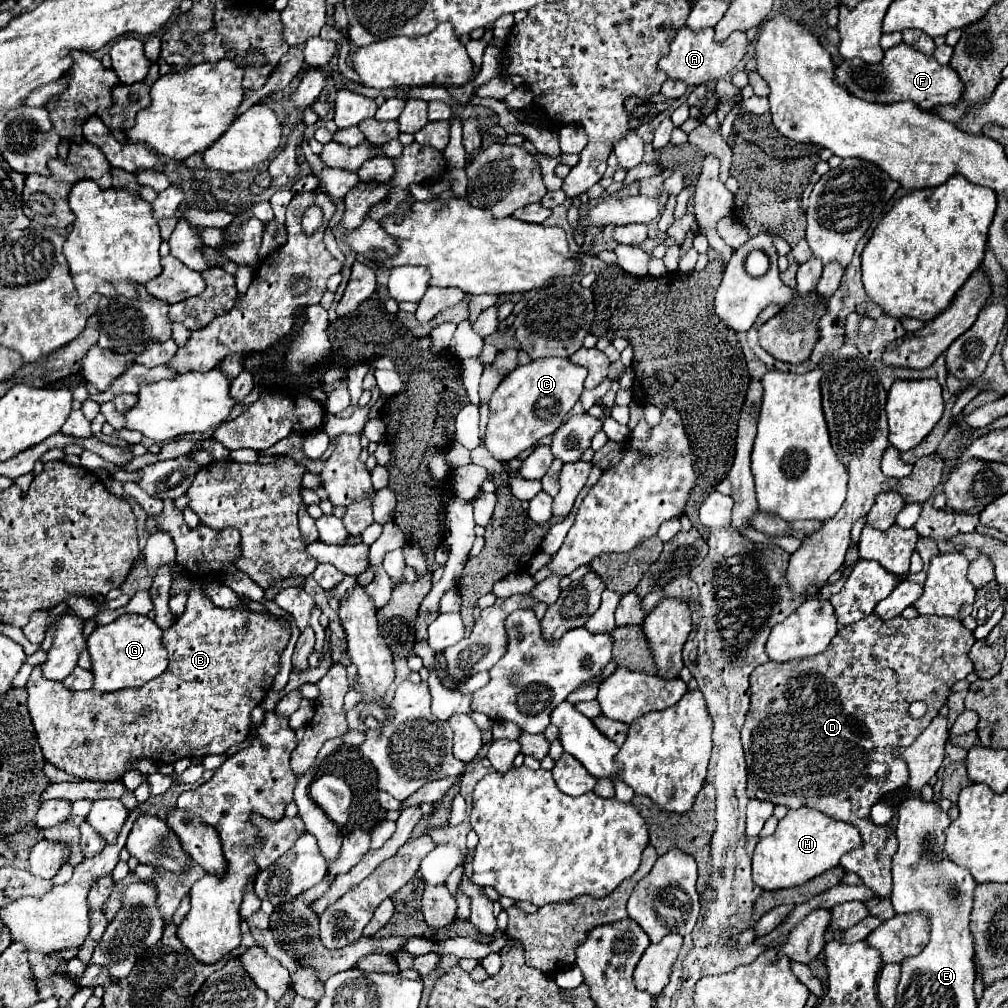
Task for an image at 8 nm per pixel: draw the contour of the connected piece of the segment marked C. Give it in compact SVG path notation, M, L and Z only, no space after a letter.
M539 358L517 366L507 374L489 402L489 422L485 446L501 462L513 460L519 452L531 448L543 436L553 434L565 420L567 412L581 396L587 370L569 358Z

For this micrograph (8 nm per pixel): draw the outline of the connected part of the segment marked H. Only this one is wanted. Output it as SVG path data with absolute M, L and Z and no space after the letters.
M815 808L789 810L783 820L779 820L777 830L759 840L753 852L753 882L763 890L781 890L799 886L825 870L837 868L841 856L853 852L861 846L859 830L849 822L829 818Z

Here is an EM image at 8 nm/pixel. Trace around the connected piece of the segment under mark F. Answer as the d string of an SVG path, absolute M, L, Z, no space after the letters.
M907 44L889 48L883 60L873 66L857 58L843 60L843 64L837 66L835 76L839 84L843 84L851 94L855 94L861 100L881 102L881 104L911 100L923 110L931 110L943 104L955 106L963 100L963 92L965 92L965 84L961 82L959 74L951 66L941 66L933 56L921 54L919 50L909 48Z

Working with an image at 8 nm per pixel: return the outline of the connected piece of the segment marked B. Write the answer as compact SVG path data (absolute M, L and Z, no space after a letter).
M193 580L193 588L189 592L185 612L173 622L173 626L165 628L163 636L161 636L163 648L169 654L169 666L161 676L147 682L145 686L141 686L137 690L117 690L117 692L109 692L109 694L97 694L95 690L73 692L73 690L67 690L61 682L45 680L41 676L41 670L33 668L33 672L29 676L29 682L27 682L27 692L29 692L27 710L29 710L29 716L33 720L37 740L41 742L41 752L43 752L45 760L49 764L53 764L55 768L65 770L67 774L71 774L71 776L75 776L79 780L95 780L95 782L117 782L117 780L121 780L123 774L129 770L131 762L135 762L135 760L151 760L157 766L161 766L161 764L175 764L181 758L203 758L203 756L209 756L209 754L225 754L233 744L239 744L239 742L243 742L247 738L249 724L251 724L249 714L251 714L253 706L261 704L261 700L267 696L267 690L271 688L273 676L277 674L277 668L279 668L279 656L285 650L285 646L289 642L289 636L291 636L291 620L287 616L273 616L273 614L251 612L251 610L221 610L203 592L201 582Z

